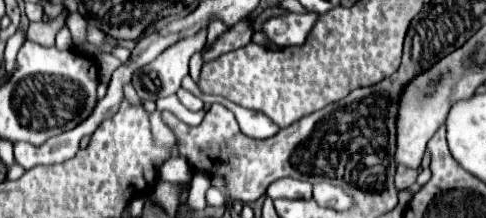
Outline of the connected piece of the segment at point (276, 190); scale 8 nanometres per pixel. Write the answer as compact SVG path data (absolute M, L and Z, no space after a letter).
M291 177L277 179L269 187L269 195L273 199L279 199L279 197L287 197L287 199L311 199L311 183L295 181Z

